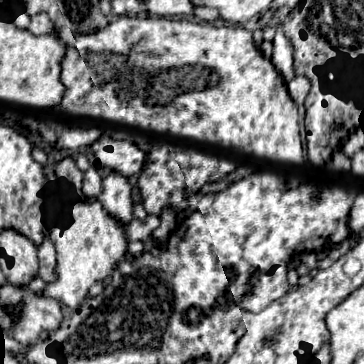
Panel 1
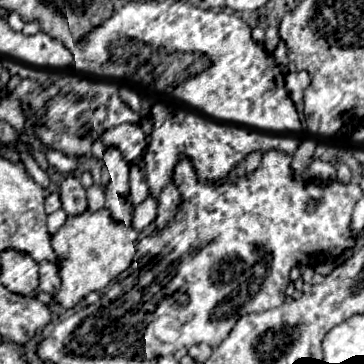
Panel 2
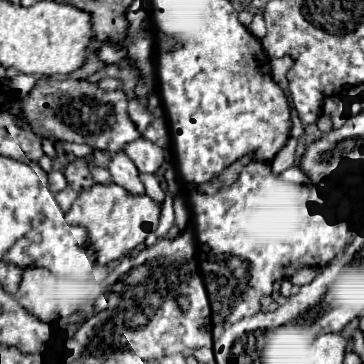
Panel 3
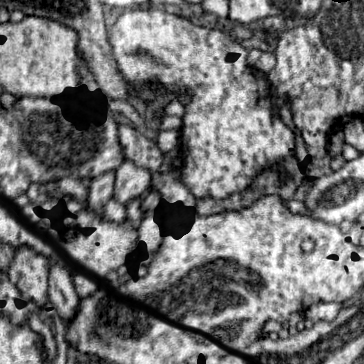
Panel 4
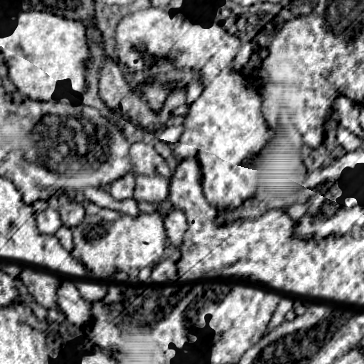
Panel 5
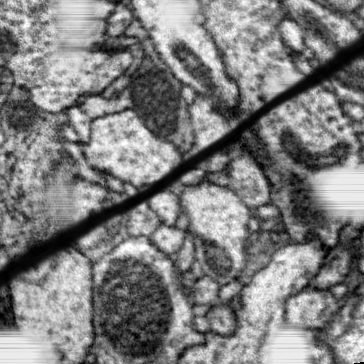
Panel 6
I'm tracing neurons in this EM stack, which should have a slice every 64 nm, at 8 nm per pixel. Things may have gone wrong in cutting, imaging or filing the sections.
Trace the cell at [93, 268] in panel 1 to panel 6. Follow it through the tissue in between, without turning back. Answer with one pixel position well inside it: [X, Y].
[216, 216]

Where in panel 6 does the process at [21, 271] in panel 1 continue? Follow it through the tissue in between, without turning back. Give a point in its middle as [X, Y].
[310, 308]

